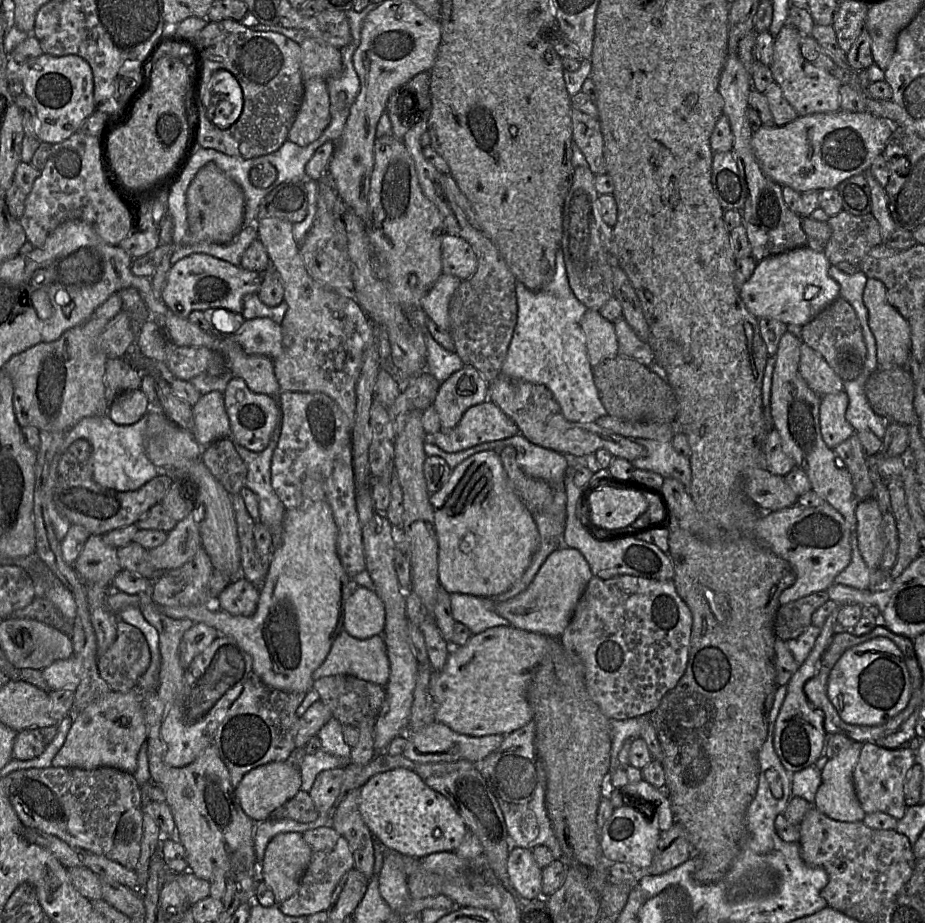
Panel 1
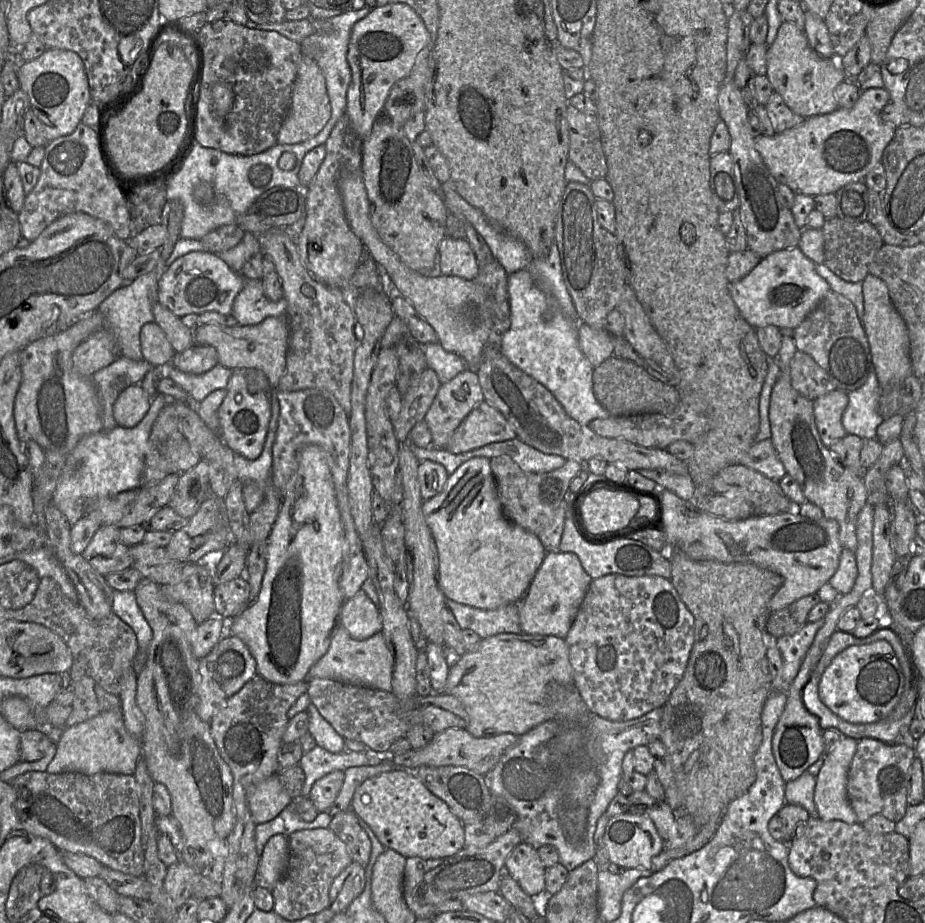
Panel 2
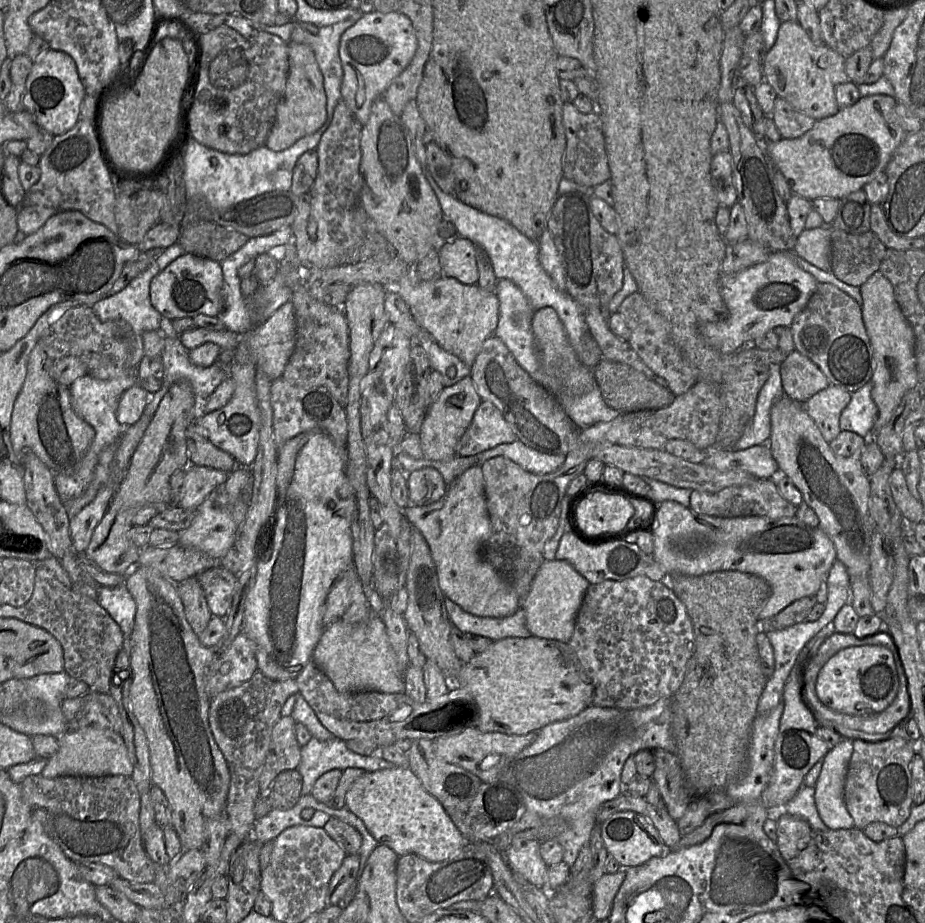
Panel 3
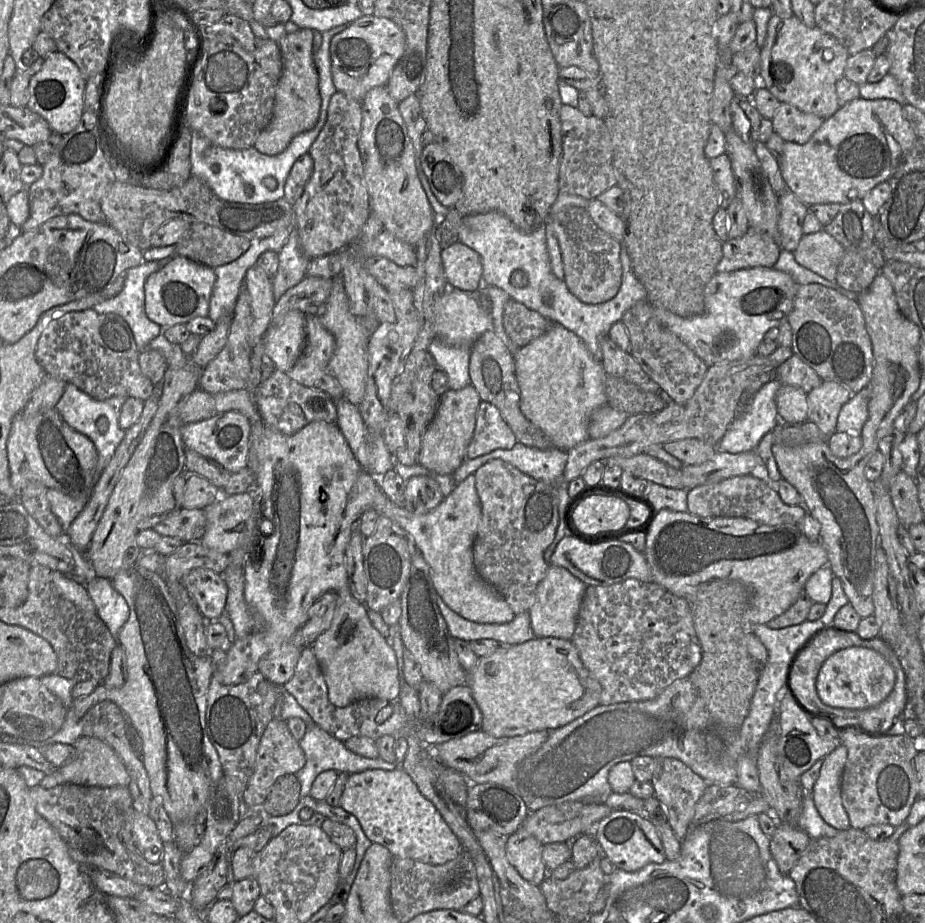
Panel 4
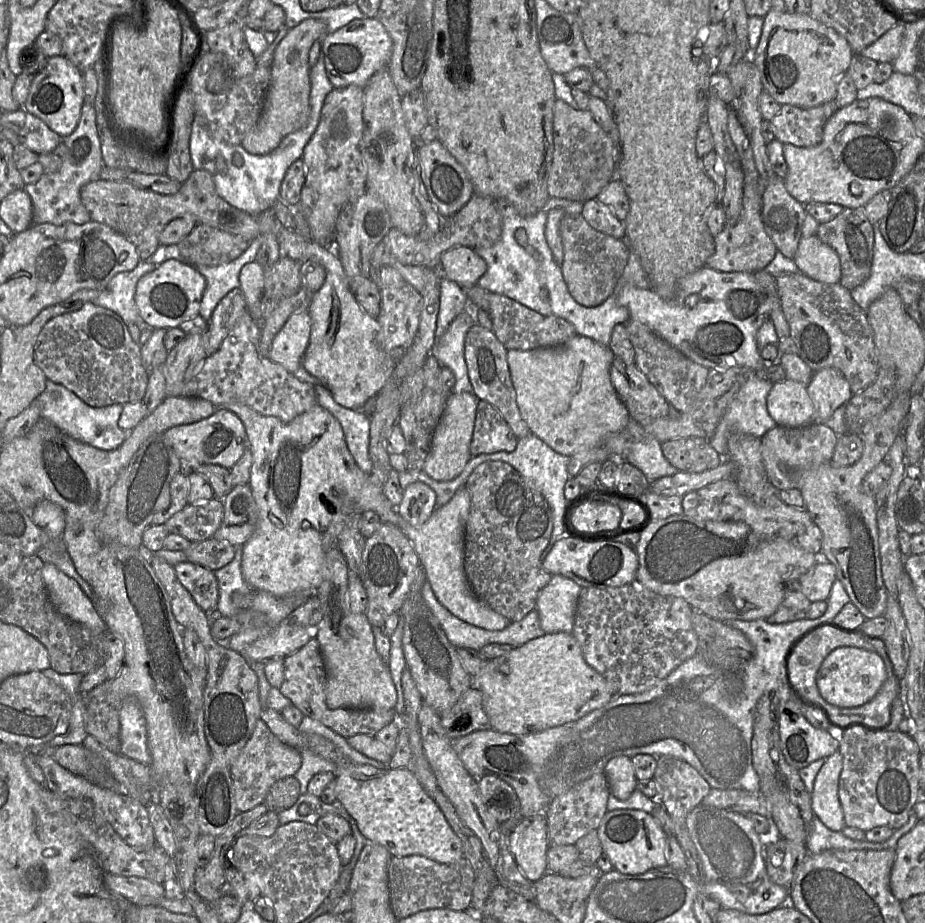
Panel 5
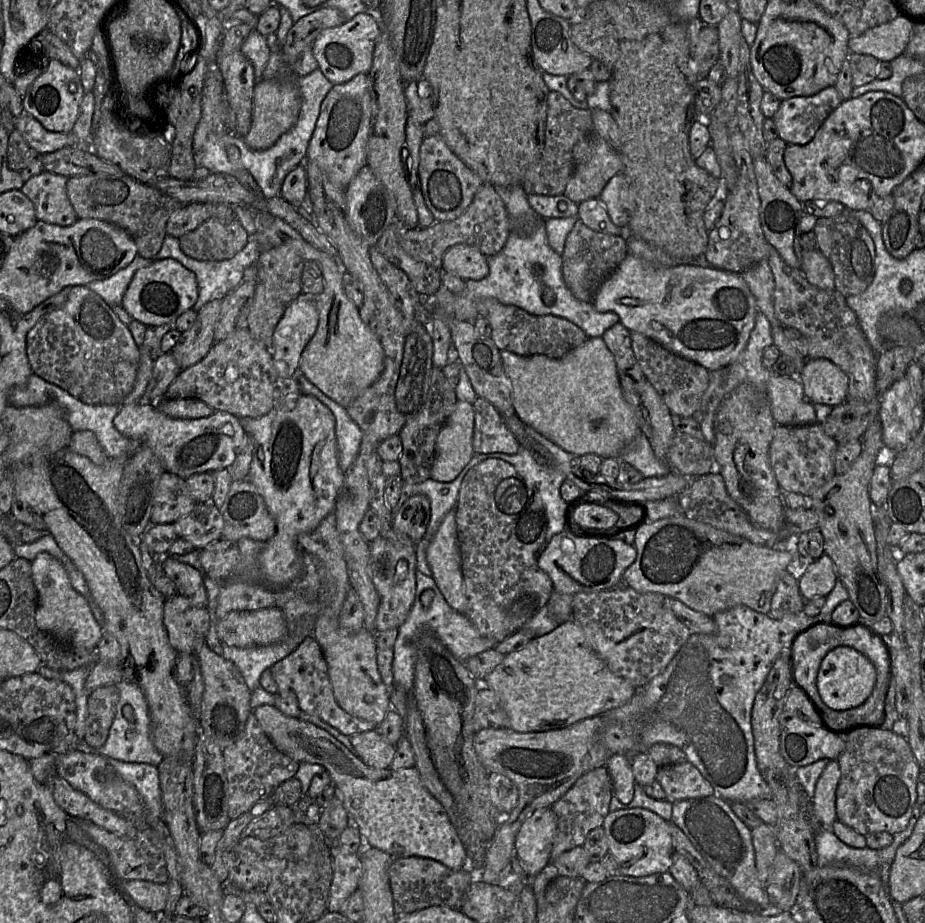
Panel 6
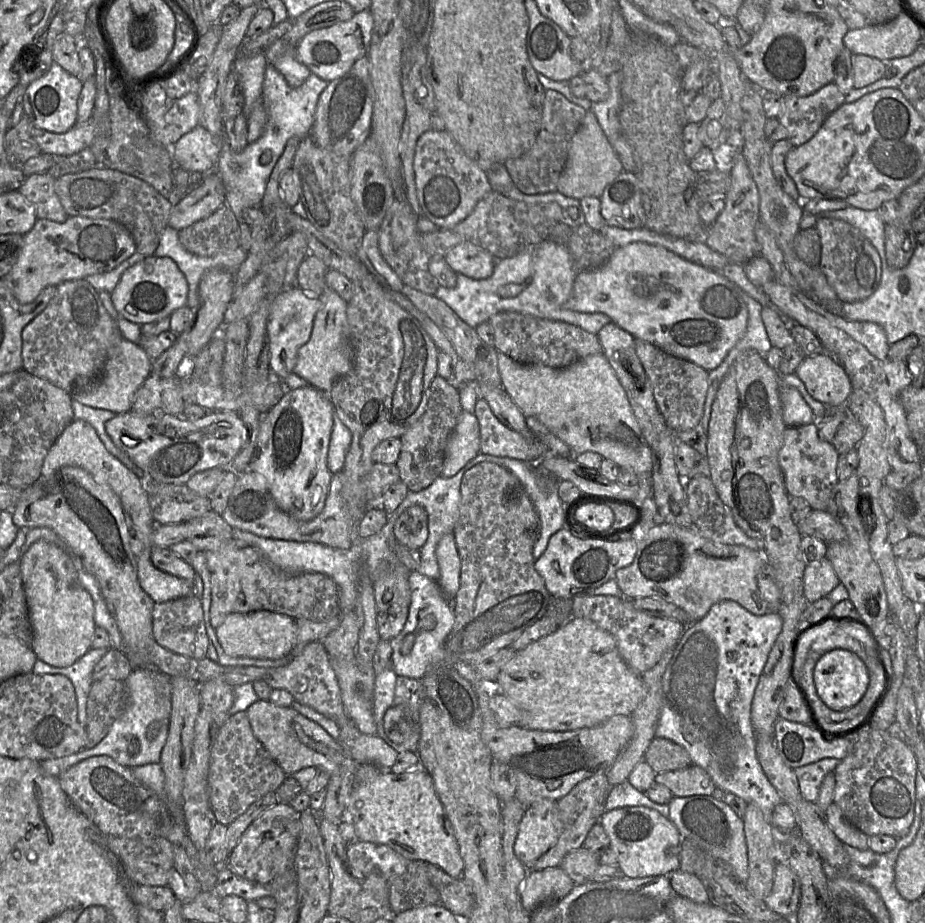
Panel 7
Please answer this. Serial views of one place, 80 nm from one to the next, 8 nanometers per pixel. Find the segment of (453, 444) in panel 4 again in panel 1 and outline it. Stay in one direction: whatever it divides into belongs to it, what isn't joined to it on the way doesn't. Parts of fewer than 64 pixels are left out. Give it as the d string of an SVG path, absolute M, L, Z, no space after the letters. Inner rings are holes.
M464 365L440 385L433 402L441 429L454 428L470 407L486 400L488 383L477 369Z

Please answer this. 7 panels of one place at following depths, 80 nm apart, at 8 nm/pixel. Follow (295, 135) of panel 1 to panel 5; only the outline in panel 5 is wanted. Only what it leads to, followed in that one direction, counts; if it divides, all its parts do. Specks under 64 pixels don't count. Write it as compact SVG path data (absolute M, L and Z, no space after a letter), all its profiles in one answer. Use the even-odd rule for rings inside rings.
M305 19L290 28L275 48L270 66L270 83L262 111L255 126L248 132L241 144L254 155L267 155L276 149L288 134L303 127L310 115L310 65L308 54L312 44L327 33L326 24L317 19Z

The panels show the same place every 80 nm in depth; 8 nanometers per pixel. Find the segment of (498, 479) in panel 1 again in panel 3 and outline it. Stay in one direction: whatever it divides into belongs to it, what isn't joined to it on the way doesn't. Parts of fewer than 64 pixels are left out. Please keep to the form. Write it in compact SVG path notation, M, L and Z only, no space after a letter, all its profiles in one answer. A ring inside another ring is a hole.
M481 466L467 469L454 483L447 486L447 493L437 502L426 506L408 505L402 512L411 526L424 536L435 563L439 587L445 597L464 611L479 617L502 618L518 610L520 599L511 582L480 556L481 547L491 533Z

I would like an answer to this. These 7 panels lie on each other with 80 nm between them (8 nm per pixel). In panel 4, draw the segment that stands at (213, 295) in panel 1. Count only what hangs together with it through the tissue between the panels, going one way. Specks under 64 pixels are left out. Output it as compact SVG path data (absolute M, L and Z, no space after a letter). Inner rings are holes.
M184 256L174 257L145 282L146 315L163 329L175 324L186 324L197 316L206 317L215 280L214 268Z

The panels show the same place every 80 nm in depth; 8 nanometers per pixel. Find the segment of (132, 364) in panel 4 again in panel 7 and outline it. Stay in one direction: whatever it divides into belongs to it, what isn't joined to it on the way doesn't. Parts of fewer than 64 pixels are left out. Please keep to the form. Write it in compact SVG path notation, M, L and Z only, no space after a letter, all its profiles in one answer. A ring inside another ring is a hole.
M86 279L67 280L55 286L55 295L46 308L22 331L23 369L71 393L78 382L98 379L113 347L118 344L117 322L103 306L98 291Z

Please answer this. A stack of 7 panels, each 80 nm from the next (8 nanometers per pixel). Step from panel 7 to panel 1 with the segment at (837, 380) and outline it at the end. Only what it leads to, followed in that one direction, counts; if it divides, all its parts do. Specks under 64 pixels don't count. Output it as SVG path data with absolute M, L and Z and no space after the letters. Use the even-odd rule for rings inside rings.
M844 391L821 396L819 424L822 438L833 449L855 433L845 418L848 396Z

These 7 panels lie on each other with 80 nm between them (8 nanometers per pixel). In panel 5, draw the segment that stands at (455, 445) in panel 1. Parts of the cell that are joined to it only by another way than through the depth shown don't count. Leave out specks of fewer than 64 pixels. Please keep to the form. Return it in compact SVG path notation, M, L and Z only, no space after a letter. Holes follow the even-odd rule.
M478 400L474 431L470 443L471 456L500 451L513 452L518 438L496 407Z

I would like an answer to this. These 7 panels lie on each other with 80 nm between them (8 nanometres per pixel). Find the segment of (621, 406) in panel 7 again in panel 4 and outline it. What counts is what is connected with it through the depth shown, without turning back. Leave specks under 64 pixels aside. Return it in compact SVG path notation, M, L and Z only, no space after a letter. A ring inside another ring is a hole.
M553 324L547 332L528 345L514 350L515 374L520 388L520 409L551 441L553 448L569 451L590 439L589 423L593 412L607 404L606 372L585 343L561 324Z

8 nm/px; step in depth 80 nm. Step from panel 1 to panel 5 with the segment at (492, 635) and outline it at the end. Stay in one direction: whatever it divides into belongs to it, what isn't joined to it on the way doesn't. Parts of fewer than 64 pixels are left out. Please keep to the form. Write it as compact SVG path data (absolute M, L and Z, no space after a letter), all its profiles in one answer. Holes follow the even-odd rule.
M567 632L544 634L508 653L490 659L474 678L474 685L482 693L483 708L489 718L491 729L507 734L526 735L575 722L593 710L602 708L617 694L608 681L584 659L582 650Z

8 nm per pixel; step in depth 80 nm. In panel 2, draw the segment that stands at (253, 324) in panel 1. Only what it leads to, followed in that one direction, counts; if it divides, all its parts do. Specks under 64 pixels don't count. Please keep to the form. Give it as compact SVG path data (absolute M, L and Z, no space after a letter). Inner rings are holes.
M287 314L269 316L262 322L245 326L201 325L193 330L194 345L210 345L218 354L218 362L230 369L255 368L263 371L272 388L277 388L286 368L286 353L289 342Z

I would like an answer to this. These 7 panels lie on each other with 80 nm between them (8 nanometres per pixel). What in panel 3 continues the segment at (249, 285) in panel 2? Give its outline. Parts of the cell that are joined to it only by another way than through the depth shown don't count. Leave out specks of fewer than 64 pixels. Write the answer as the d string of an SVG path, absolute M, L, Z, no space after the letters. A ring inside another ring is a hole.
M292 226L282 228L269 235L249 238L243 247L220 262L223 273L222 296L224 306L218 317L224 329L236 333L248 332L268 319L280 306L291 300L292 290L286 284L280 269L278 269L273 279L267 285L260 284L250 297L243 297L240 289L242 279L238 274L238 269L248 261L255 259L258 255L267 252L271 253L278 262L283 259L289 260L292 266L297 266L301 279L306 281L307 274L311 269L302 265L298 259L296 236L292 230Z

